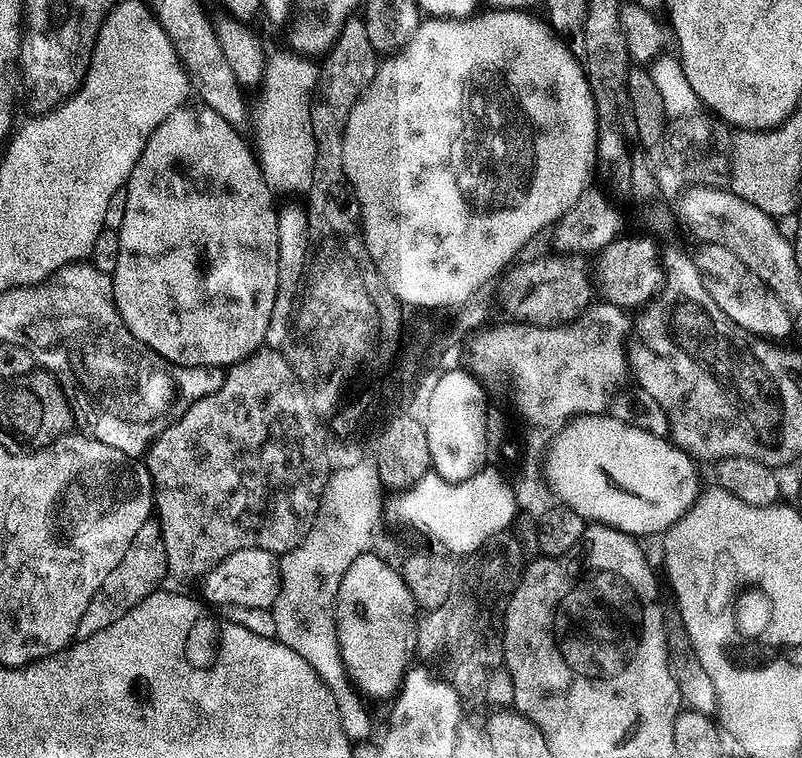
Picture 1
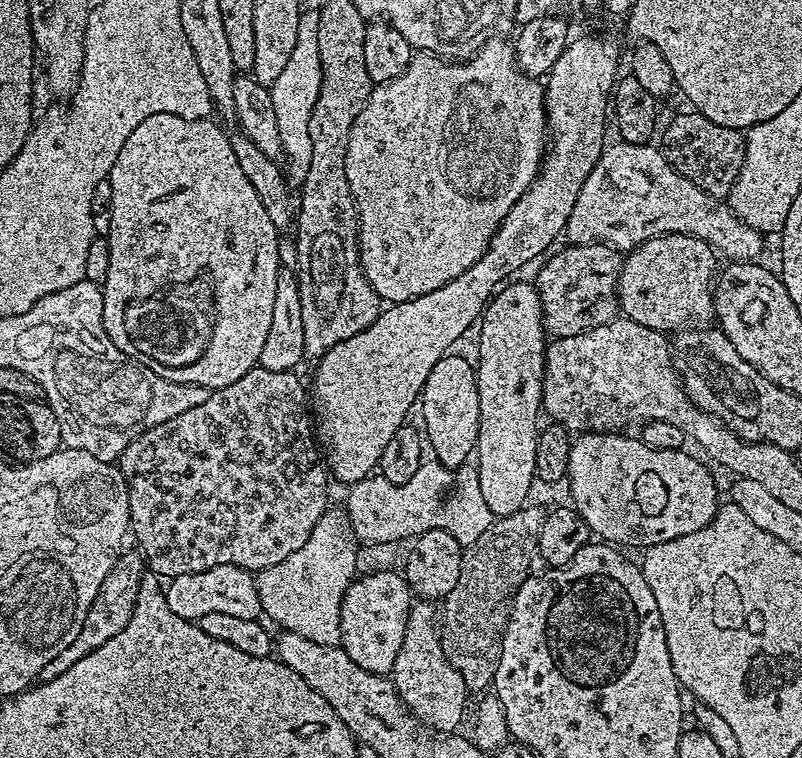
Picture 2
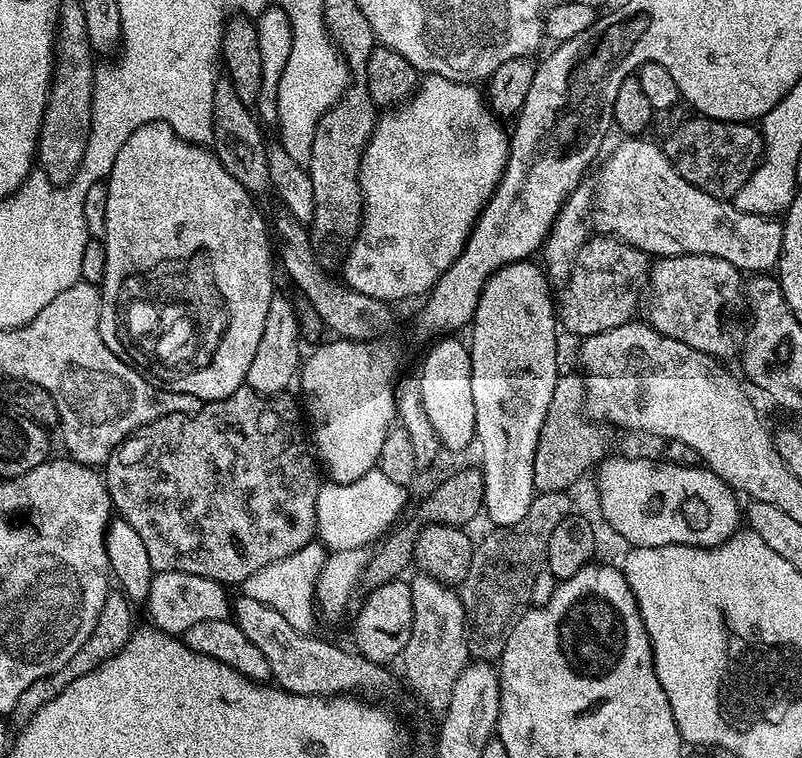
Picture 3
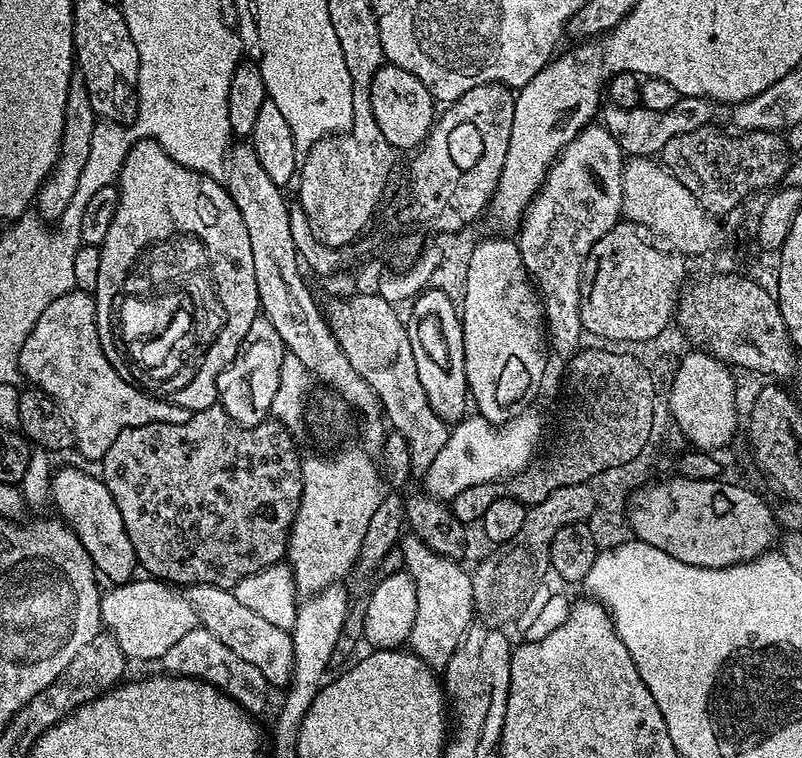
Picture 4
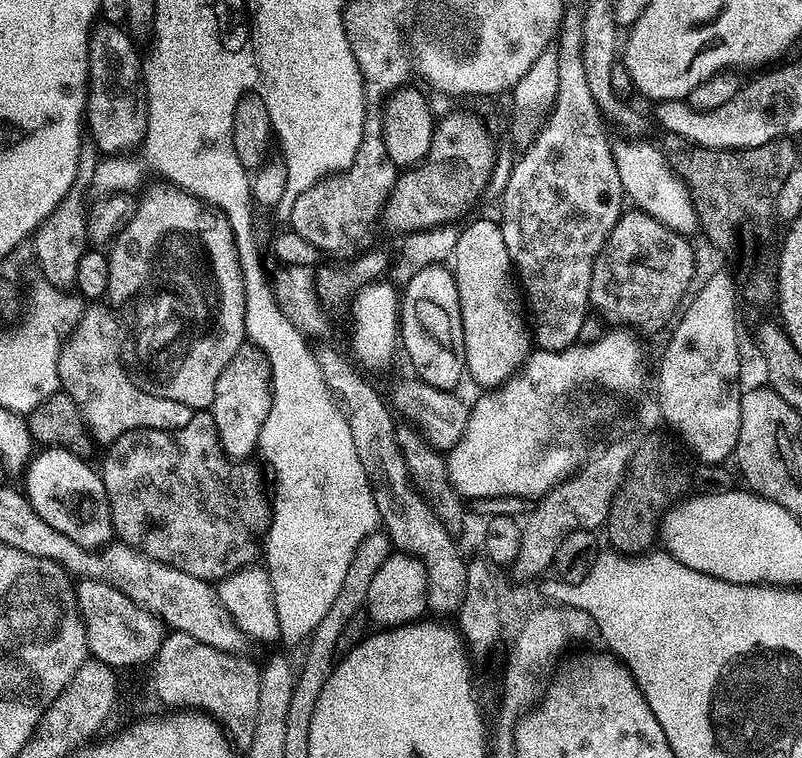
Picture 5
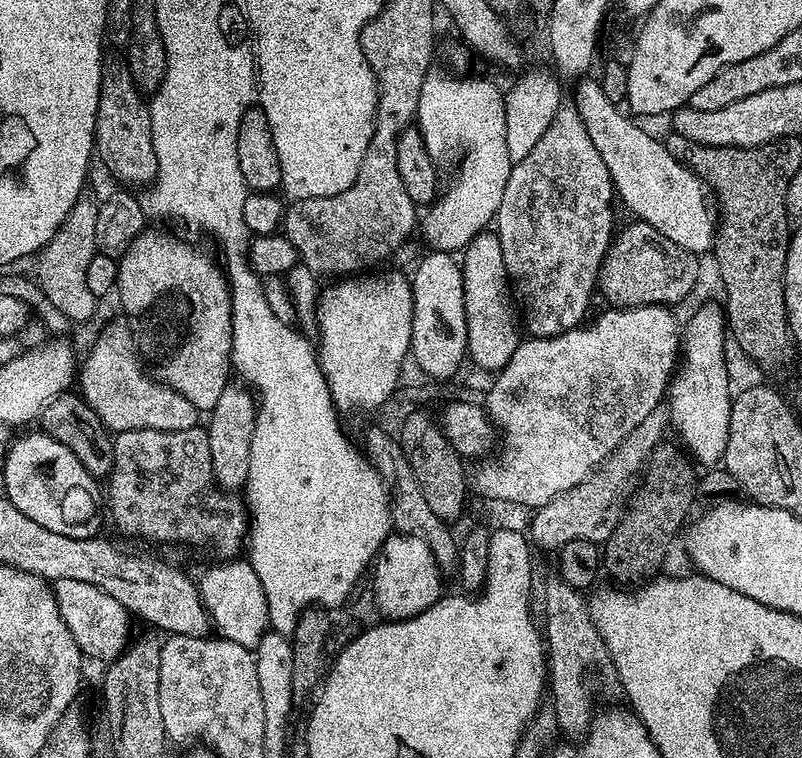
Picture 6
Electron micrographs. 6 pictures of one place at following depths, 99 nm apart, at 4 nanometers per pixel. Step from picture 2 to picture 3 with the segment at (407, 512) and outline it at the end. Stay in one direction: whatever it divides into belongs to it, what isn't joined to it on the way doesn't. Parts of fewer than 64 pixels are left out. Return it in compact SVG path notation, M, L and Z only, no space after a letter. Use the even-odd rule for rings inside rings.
M377 467L362 474L358 482L321 483L316 507L316 536L319 543L332 552L375 545L401 519L400 511L408 504L406 489L404 484L390 482L390 478L386 478L386 474L382 474Z

